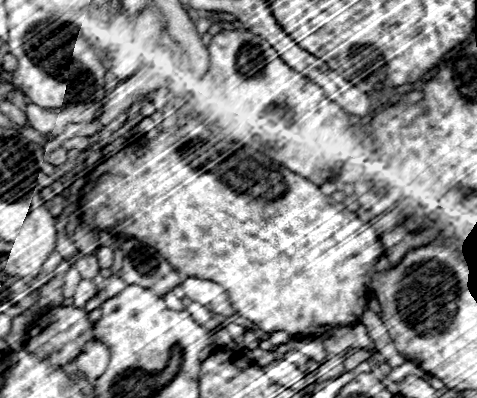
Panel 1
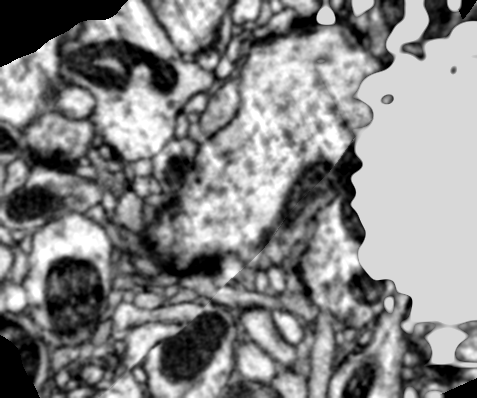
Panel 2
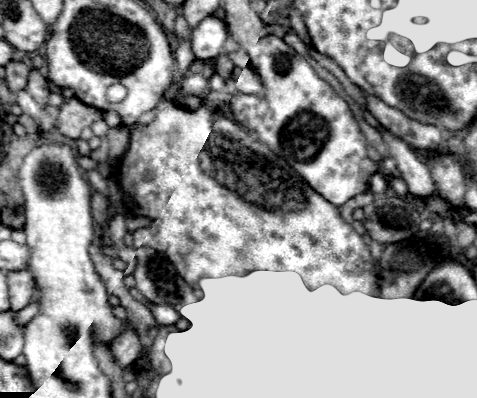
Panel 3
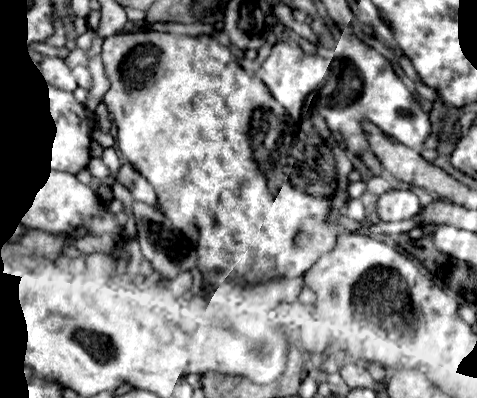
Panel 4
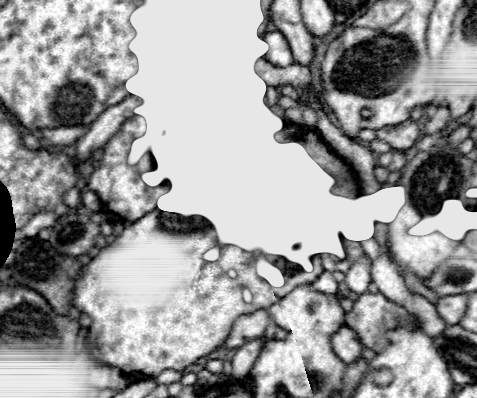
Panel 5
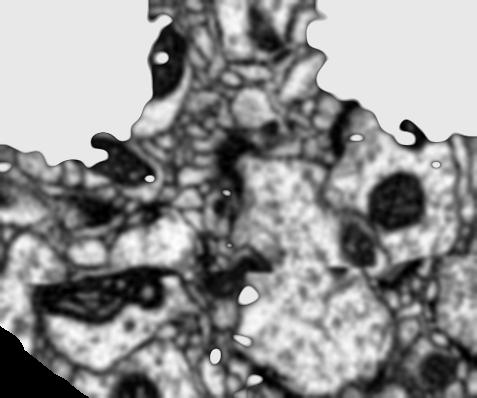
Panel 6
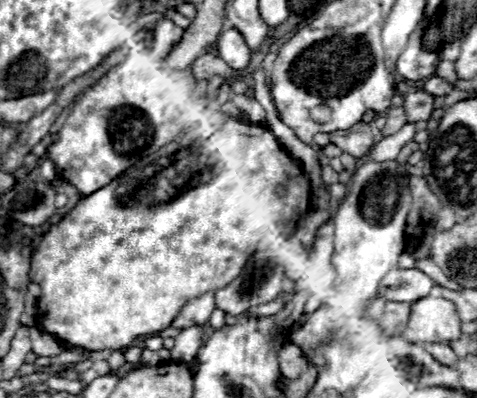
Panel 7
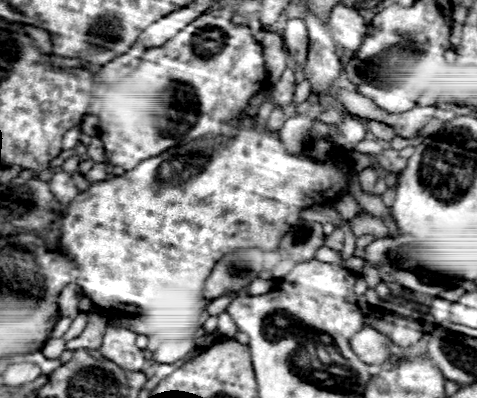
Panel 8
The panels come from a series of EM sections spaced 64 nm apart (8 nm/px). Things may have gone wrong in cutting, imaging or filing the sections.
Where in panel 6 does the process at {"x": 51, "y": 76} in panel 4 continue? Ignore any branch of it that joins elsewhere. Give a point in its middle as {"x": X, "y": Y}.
{"x": 211, "y": 373}

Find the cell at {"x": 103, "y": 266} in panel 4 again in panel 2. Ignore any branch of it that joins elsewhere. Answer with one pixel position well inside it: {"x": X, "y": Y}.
{"x": 78, "y": 102}

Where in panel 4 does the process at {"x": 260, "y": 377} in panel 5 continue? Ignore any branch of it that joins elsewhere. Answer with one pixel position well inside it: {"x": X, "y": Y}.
{"x": 54, "y": 200}

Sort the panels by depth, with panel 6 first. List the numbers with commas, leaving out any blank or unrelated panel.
6, 8, 2, 1, 5, 7, 3, 4

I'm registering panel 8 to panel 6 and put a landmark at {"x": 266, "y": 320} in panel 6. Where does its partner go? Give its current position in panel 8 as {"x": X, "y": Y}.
{"x": 175, "y": 269}

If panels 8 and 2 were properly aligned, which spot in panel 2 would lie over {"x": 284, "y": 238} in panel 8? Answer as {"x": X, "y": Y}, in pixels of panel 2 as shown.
{"x": 192, "y": 162}

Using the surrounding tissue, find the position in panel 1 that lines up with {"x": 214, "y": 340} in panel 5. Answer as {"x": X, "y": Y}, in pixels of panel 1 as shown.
{"x": 236, "y": 306}

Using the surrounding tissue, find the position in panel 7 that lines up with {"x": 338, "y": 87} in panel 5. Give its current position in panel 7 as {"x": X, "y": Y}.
{"x": 290, "y": 88}

